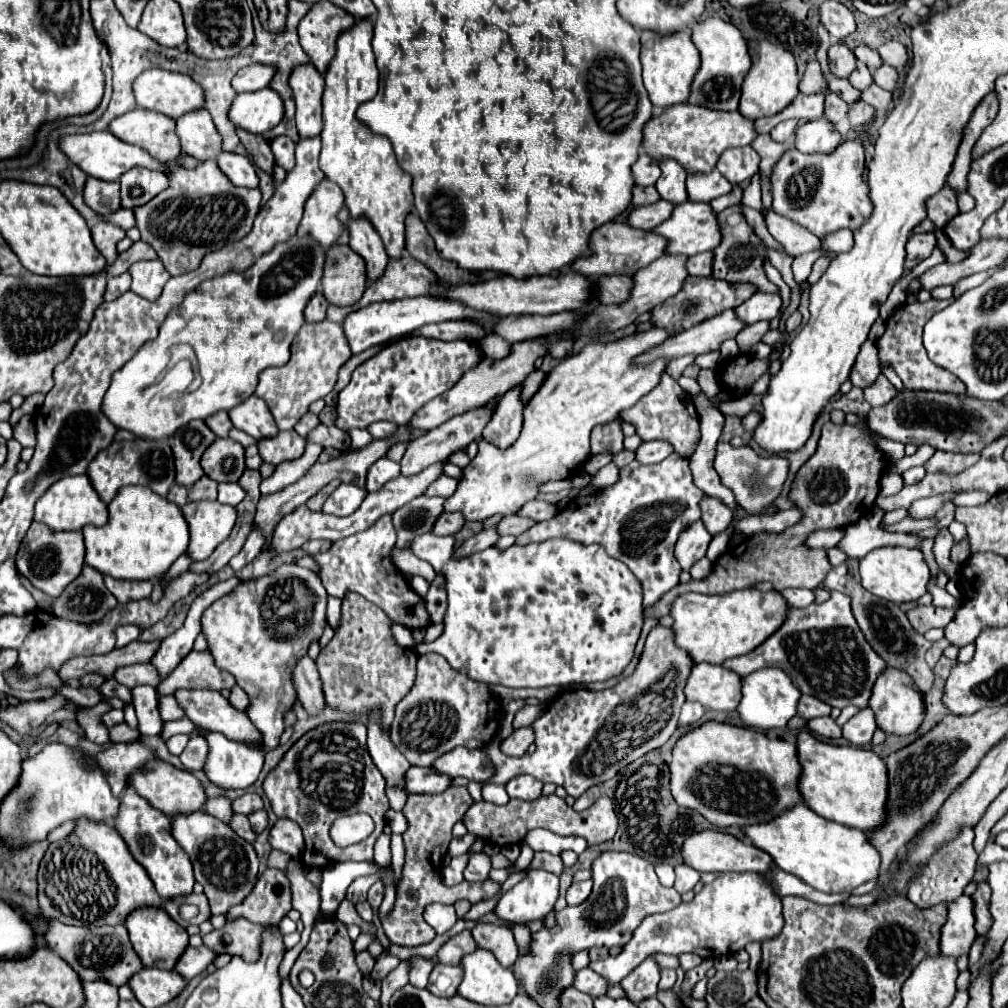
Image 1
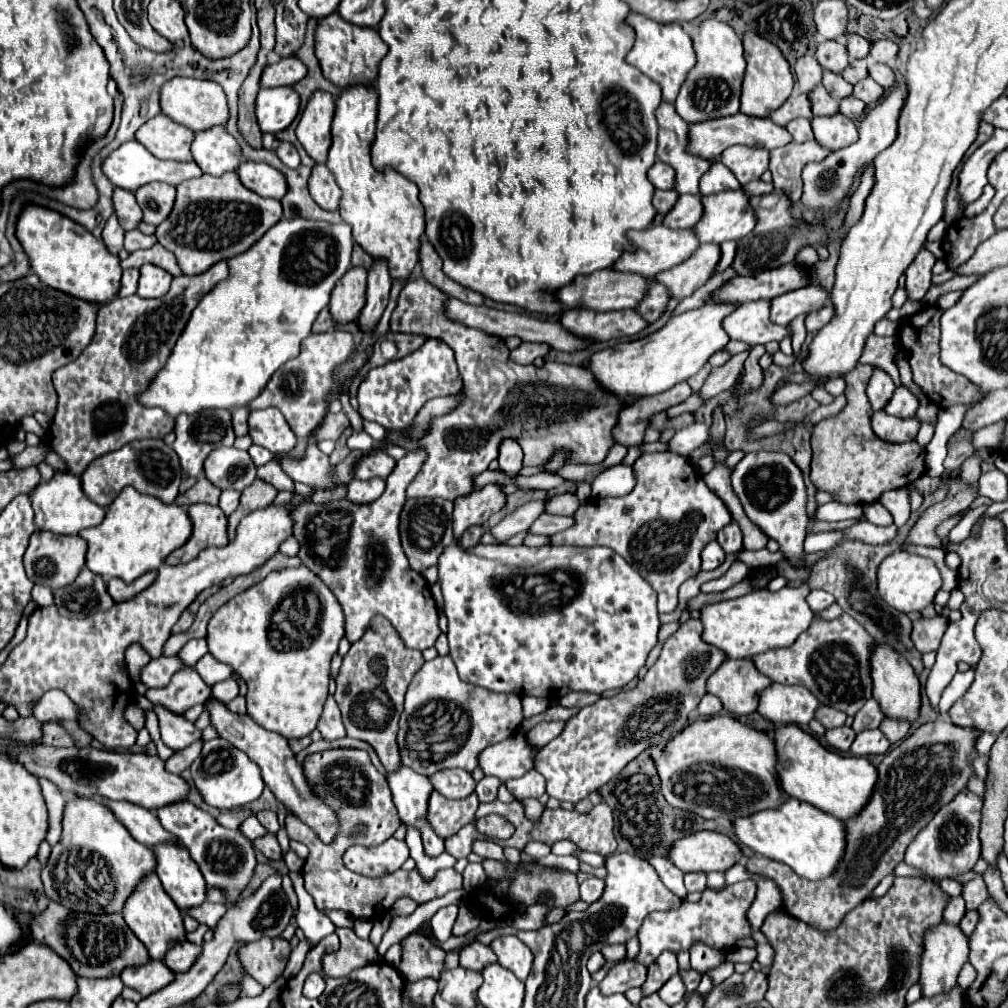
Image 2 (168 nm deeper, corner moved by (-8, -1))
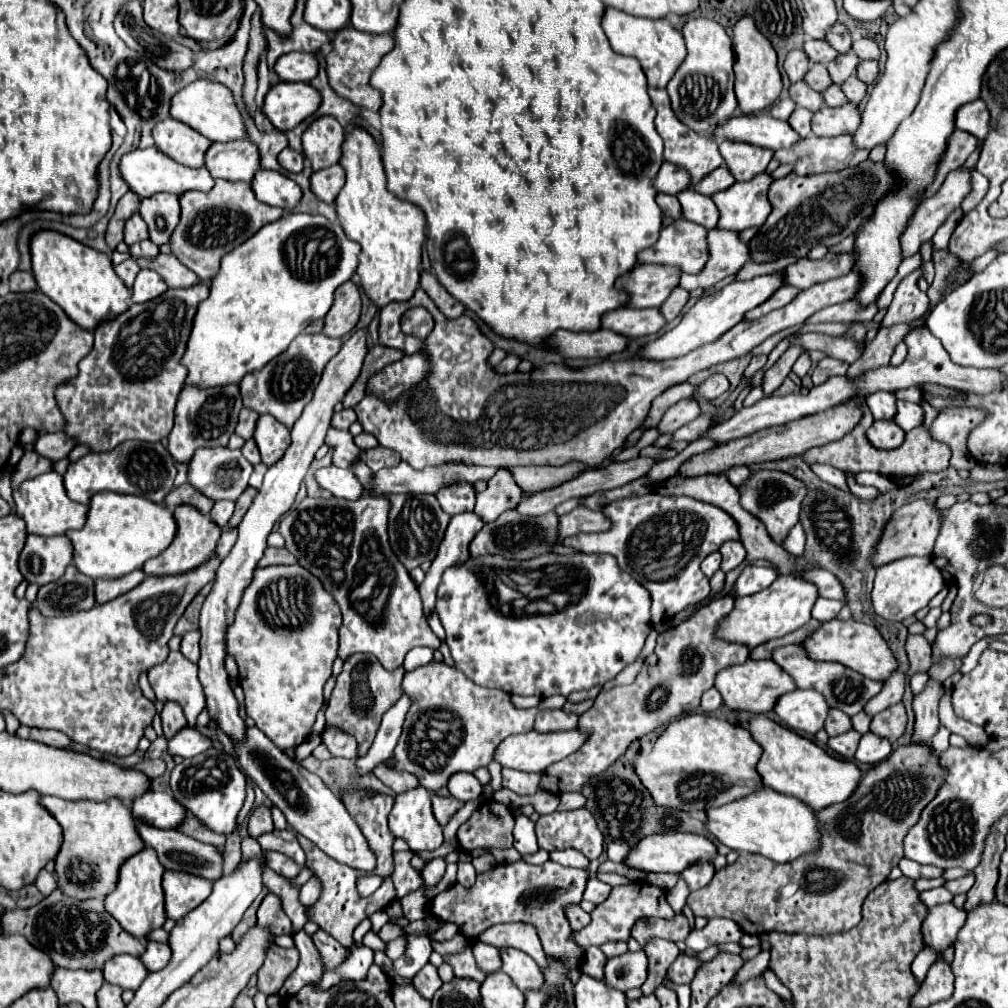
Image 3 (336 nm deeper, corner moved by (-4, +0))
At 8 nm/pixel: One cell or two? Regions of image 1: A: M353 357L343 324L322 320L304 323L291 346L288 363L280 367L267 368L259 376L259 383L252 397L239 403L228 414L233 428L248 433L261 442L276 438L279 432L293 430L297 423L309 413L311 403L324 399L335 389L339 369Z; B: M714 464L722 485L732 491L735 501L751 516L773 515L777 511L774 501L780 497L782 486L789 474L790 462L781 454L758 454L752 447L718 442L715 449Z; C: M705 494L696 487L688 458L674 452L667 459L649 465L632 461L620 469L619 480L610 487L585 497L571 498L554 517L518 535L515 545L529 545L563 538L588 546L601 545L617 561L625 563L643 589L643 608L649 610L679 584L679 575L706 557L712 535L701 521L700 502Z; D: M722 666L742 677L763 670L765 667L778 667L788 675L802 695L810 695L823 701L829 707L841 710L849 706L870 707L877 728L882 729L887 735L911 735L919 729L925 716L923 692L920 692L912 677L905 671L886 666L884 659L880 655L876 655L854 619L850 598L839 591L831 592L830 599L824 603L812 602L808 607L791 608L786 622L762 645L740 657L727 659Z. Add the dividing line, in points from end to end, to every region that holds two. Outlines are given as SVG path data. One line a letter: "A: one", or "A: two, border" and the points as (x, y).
A: two, border (254, 395), (258, 396), (269, 408), (275, 423), (281, 429)
B: one
C: two, border (700, 520), (694, 521), (688, 526), (675, 542), (674, 556), (683, 570)
D: two, border (886, 667), (876, 676), (871, 686), (867, 701), (868, 706)

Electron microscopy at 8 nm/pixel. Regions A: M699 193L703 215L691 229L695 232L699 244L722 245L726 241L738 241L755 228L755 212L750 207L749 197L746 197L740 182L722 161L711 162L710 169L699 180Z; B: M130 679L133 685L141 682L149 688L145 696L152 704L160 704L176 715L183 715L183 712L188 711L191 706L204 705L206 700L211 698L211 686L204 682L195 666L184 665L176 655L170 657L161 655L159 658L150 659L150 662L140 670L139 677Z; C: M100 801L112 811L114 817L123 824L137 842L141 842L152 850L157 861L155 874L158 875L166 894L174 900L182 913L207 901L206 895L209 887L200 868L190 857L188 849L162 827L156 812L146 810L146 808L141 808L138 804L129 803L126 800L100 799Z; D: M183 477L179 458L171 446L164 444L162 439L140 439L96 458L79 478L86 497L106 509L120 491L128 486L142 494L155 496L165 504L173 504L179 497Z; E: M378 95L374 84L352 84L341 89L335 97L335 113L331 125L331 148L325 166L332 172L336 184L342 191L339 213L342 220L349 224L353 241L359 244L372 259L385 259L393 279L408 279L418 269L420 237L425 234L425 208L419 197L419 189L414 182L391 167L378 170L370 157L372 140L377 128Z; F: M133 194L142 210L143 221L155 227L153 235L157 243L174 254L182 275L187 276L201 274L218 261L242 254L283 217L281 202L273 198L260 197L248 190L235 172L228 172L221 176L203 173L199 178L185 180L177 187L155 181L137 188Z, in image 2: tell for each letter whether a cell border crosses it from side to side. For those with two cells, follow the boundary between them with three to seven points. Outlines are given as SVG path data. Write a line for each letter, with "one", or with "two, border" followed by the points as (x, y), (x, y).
A: two, border (741, 188), (721, 191), (701, 195)
B: two, border (185, 666), (180, 668), (166, 685), (149, 689)
C: two, border (178, 843), (175, 840), (164, 840), (156, 843), (151, 849)
D: one
E: one
F: two, border (176, 187), (174, 202), (169, 213), (155, 227)

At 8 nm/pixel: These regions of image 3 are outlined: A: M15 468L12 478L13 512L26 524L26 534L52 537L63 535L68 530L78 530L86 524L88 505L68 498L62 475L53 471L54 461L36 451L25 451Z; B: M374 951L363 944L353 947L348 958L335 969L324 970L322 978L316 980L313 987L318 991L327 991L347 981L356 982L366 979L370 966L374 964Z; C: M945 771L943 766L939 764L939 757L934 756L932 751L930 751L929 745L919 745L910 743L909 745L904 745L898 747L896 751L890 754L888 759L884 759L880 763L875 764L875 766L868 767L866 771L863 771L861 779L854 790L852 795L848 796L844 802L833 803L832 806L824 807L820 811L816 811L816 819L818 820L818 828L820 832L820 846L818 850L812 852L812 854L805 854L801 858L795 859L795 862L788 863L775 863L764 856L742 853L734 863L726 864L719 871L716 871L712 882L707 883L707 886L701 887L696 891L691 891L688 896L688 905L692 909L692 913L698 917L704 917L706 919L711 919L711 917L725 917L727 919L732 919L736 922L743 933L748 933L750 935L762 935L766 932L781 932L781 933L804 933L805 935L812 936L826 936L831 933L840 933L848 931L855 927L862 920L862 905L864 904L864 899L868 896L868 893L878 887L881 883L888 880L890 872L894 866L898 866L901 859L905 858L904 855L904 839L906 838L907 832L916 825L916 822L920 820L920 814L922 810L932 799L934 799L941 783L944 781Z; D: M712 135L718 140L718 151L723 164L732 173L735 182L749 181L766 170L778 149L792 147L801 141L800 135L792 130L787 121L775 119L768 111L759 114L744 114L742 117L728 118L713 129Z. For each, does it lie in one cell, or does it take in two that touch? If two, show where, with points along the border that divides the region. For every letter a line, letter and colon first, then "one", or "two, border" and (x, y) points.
A: two, border (52, 471), (49, 470), (26, 478), (13, 488)
B: one
C: one
D: two, border (718, 141), (722, 138), (730, 138), (764, 146), (773, 152)

